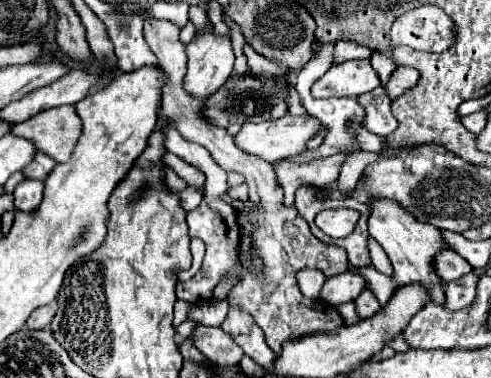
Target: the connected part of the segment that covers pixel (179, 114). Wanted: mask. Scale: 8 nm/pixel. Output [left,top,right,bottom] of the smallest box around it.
[145,20,349,352]

